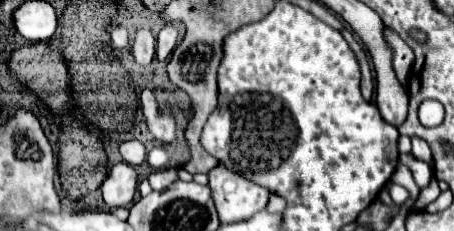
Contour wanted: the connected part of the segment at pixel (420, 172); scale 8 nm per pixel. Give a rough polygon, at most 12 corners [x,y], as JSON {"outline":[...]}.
{"outline":[[401,154],[419,188],[429,184],[431,170],[413,154]]}

